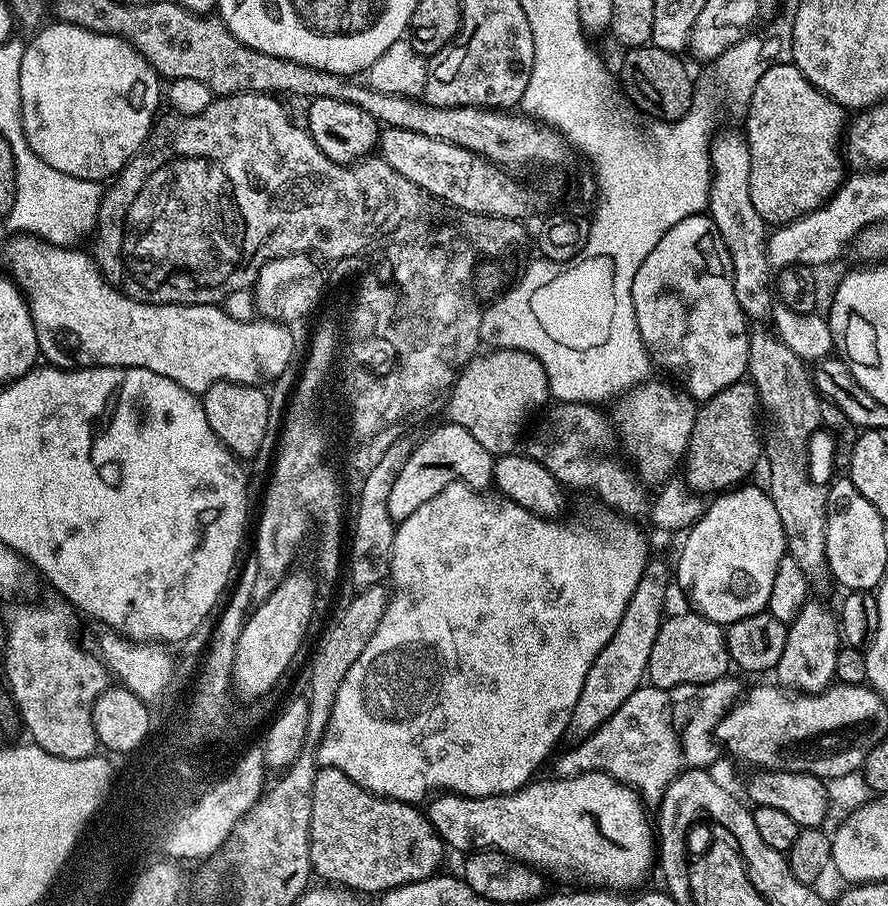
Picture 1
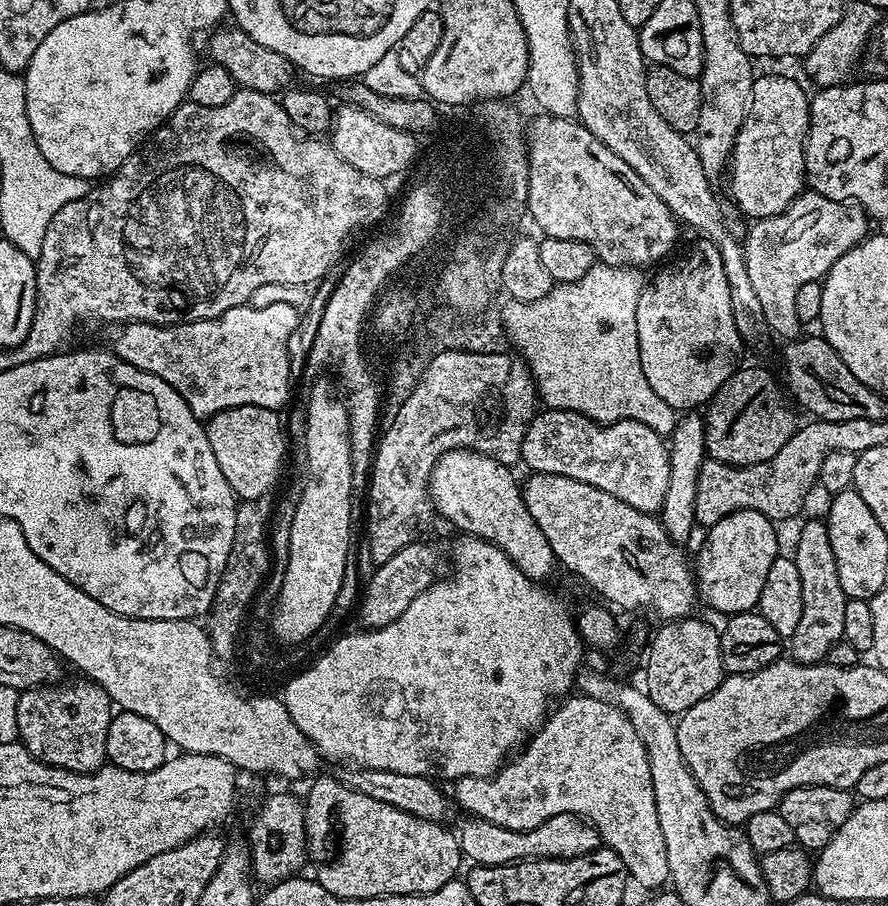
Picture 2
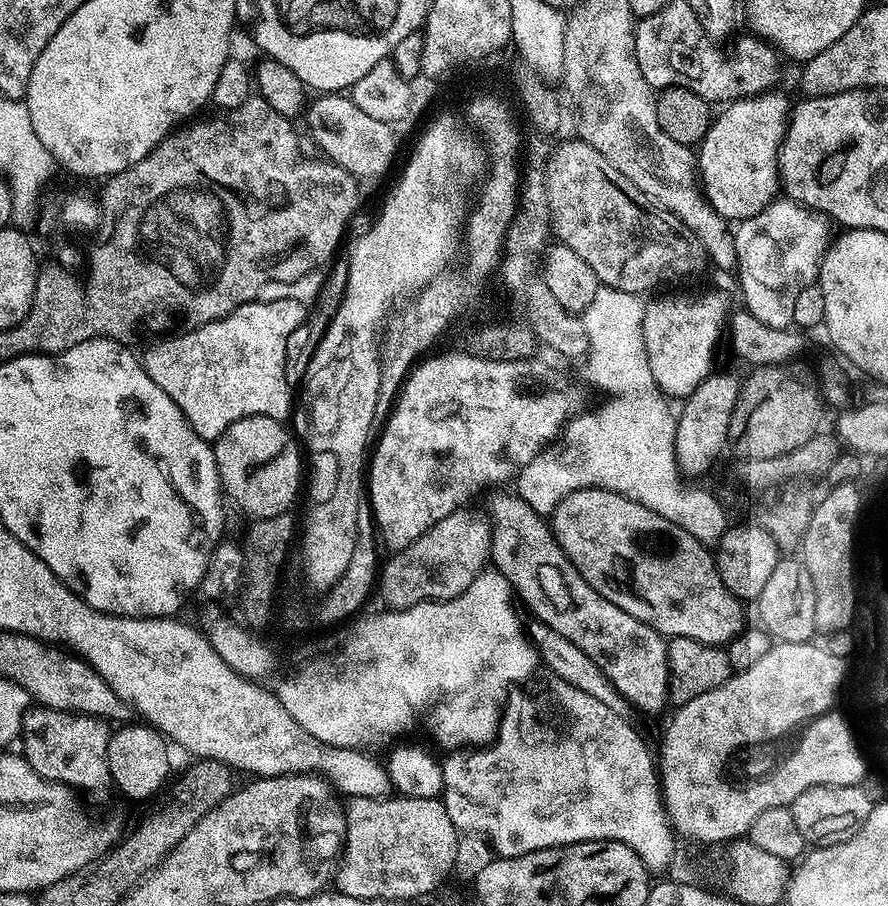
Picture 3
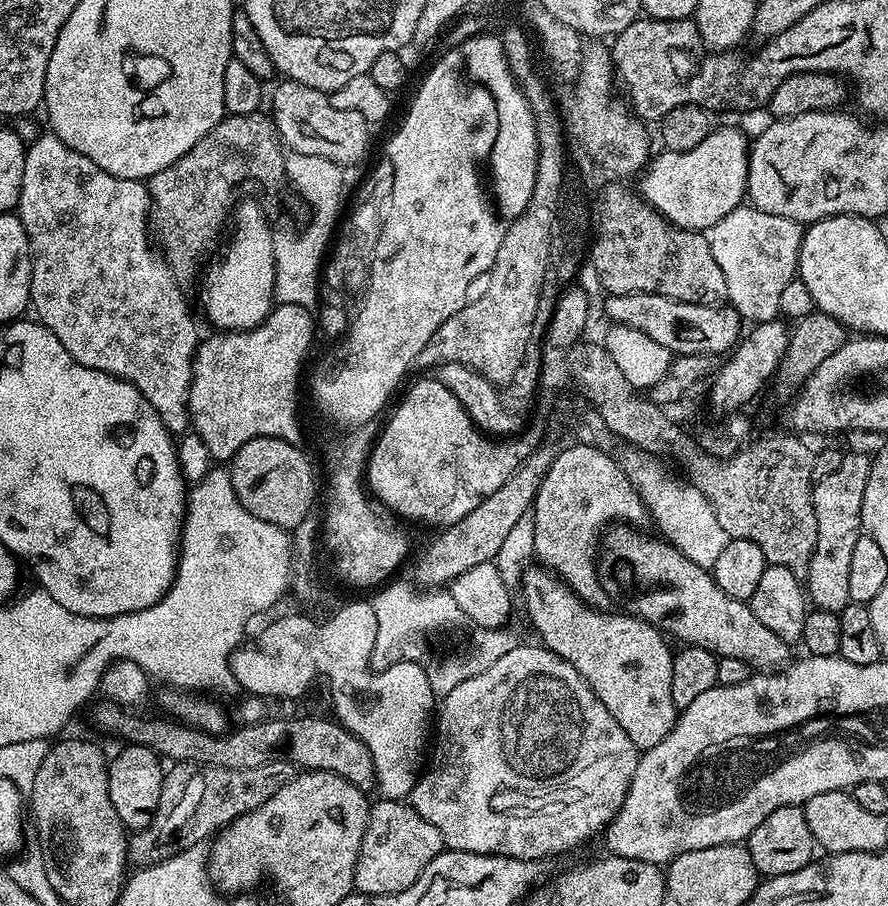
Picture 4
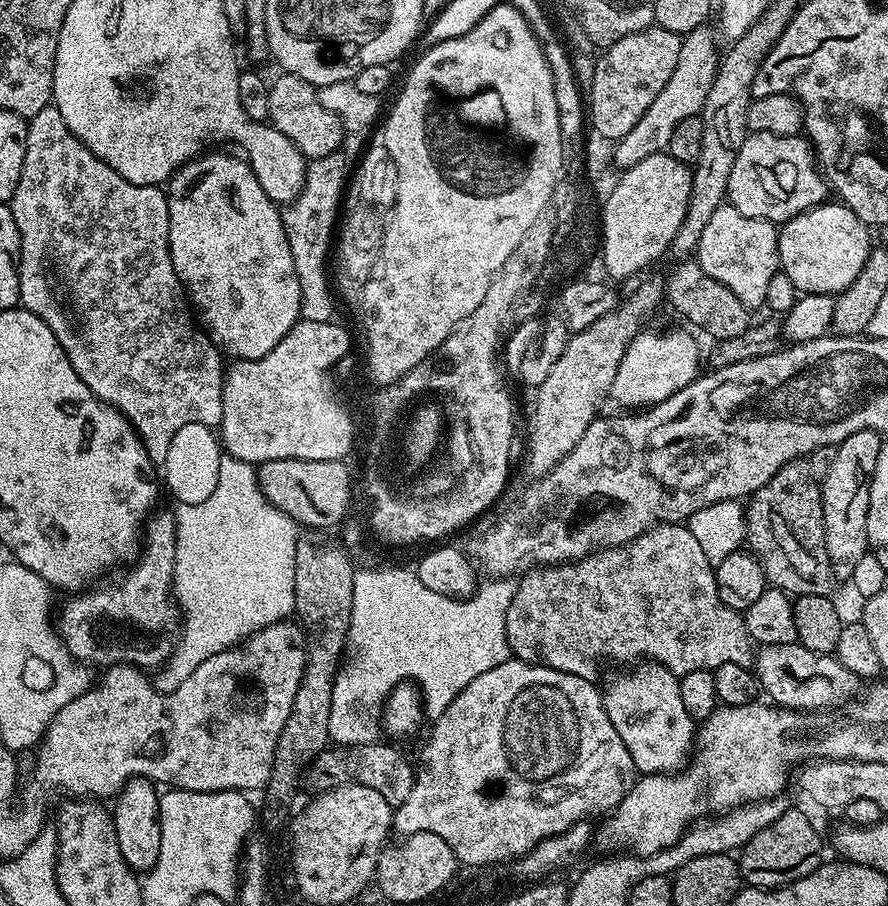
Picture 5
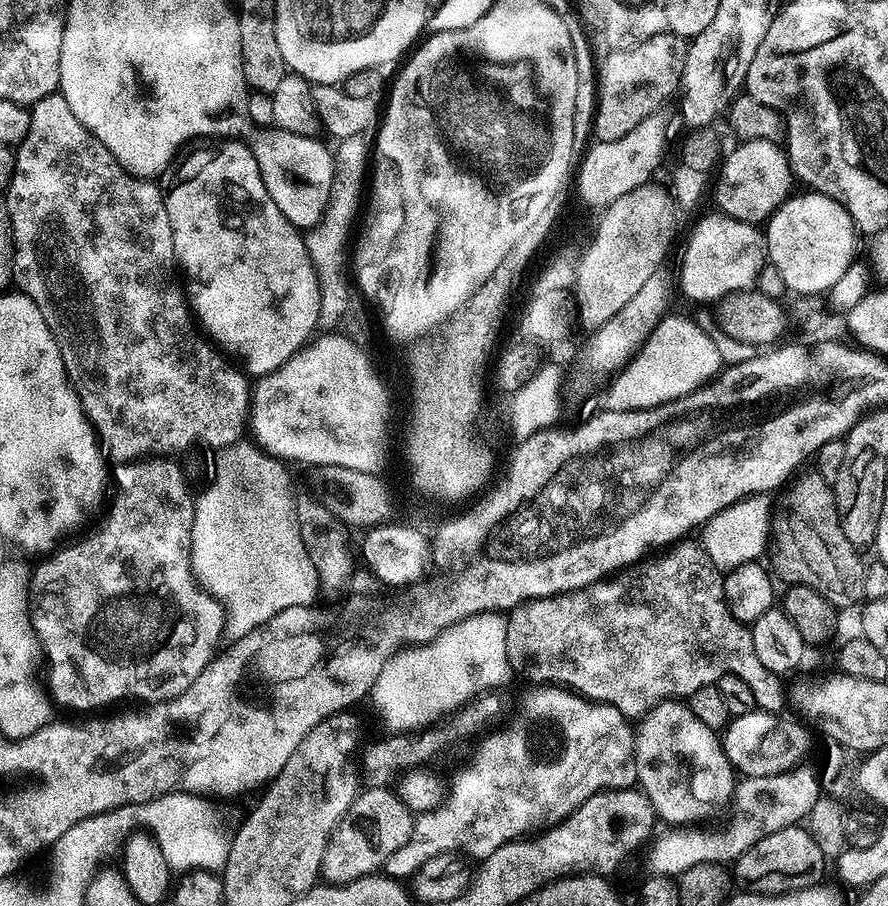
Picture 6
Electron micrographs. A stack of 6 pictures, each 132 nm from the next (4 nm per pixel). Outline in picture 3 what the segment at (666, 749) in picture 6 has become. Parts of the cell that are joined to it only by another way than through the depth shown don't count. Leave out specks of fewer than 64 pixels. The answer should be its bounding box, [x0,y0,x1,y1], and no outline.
[490,498,668,712]

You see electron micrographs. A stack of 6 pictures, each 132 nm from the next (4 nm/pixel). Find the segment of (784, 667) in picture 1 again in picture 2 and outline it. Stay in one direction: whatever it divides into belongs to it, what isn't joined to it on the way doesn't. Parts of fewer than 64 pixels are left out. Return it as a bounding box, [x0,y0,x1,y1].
[790,519,846,664]

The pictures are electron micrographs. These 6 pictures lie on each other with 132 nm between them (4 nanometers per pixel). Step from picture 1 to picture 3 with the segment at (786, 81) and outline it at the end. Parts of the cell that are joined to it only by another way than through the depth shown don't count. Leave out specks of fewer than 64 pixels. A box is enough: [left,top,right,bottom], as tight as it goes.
[694,90,790,222]

